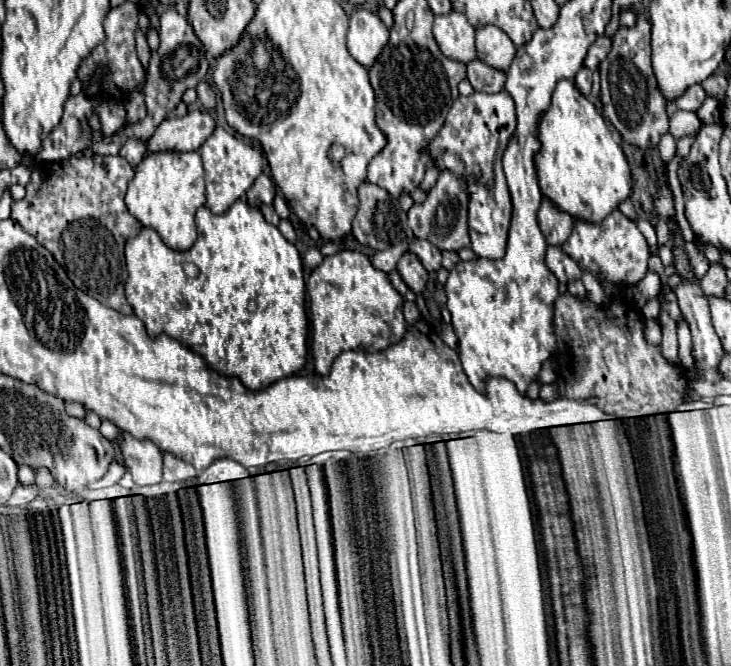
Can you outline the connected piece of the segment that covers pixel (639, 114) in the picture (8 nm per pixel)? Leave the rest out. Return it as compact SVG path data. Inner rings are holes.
M638 14L636 26L624 28L612 36L612 50L600 62L600 102L602 114L618 130L618 134L640 150L656 148L668 132L668 104L662 98L652 64L650 64L650 22Z

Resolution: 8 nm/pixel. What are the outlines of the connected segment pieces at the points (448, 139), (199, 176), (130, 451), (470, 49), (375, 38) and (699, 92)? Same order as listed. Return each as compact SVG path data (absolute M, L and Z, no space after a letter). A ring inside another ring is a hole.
M504 90L498 94L484 94L474 92L472 96L460 96L442 130L428 146L428 154L432 156L434 164L440 170L452 170L460 178L468 178L468 192L470 192L470 210L468 210L468 226L470 226L470 240L472 250L480 258L498 260L506 252L506 236L512 216L512 202L508 188L500 188L494 184L494 158L498 150L500 134L514 134L516 114L514 114L514 100Z
M198 152L146 154L136 166L134 180L126 192L128 212L146 228L154 228L172 250L188 250L196 242L194 214L204 206L204 168Z
M128 432L120 436L124 464L138 486L162 482L162 452L150 440L136 440Z
M460 12L436 16L434 20L434 38L442 54L464 64L476 58L474 32L474 26Z
M358 8L350 14L348 28L348 52L362 66L370 68L382 48L388 42L388 28L384 22L366 8Z
M694 84L694 86L690 86L690 88L686 90L686 94L682 94L682 98L678 98L678 102L674 102L674 104L676 104L678 110L692 110L692 112L696 112L696 110L704 104L706 96L708 96L706 90L704 90L700 84Z

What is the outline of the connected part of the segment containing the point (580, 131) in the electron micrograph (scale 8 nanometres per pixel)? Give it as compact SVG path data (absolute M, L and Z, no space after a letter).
M562 80L554 88L552 104L538 122L542 150L536 158L542 194L562 212L576 220L600 224L632 192L630 164L608 130L602 114L588 102L574 82Z

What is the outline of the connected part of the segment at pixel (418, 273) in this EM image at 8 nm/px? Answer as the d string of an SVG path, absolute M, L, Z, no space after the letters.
M406 252L398 260L398 270L400 270L404 282L408 284L408 288L412 288L416 294L420 294L424 290L426 280L428 280L428 272L426 272L426 268L422 266L422 262L418 260L416 254Z

